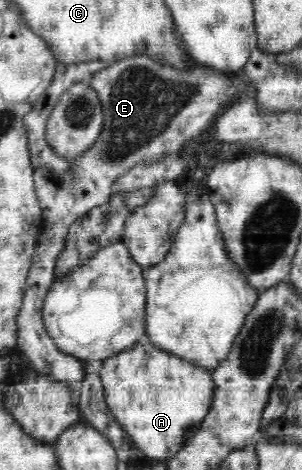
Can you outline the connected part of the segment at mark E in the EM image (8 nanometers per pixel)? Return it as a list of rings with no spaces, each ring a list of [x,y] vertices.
[[[129,56],[113,62],[96,74],[87,78],[87,82],[97,91],[100,98],[104,121],[101,136],[91,145],[62,175],[56,175],[52,169],[39,167],[33,171],[35,192],[42,208],[42,226],[40,227],[34,259],[26,280],[25,295],[20,311],[17,313],[17,346],[23,355],[29,358],[28,364],[43,375],[50,375],[55,380],[68,384],[82,381],[86,378],[86,369],[82,360],[73,355],[61,352],[55,341],[46,331],[42,319],[42,307],[46,301],[49,287],[54,283],[55,268],[59,255],[65,251],[70,225],[77,219],[89,214],[95,207],[106,203],[111,197],[112,186],[118,177],[130,171],[136,163],[154,163],[164,157],[180,154],[182,149],[201,135],[208,125],[220,114],[224,105],[230,105],[238,96],[248,94],[253,96],[257,89],[251,81],[224,76],[218,70],[204,66],[194,66],[192,69],[177,69],[160,63],[148,56]]]

